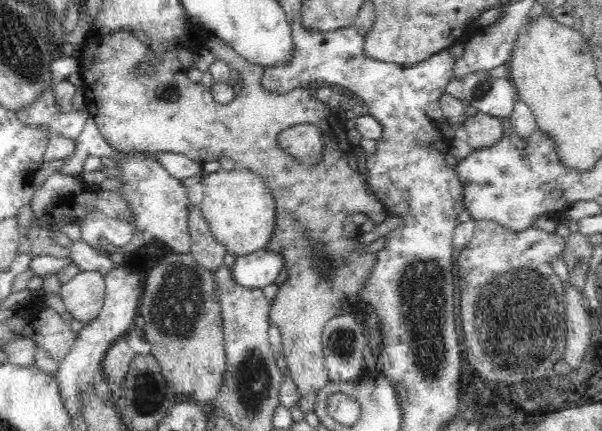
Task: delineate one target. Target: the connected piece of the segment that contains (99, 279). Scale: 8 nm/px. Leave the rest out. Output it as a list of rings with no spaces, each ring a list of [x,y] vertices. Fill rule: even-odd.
[[[80,271],[71,281],[64,283],[61,297],[66,311],[75,319],[88,324],[102,310],[106,283],[105,276],[98,271]]]

